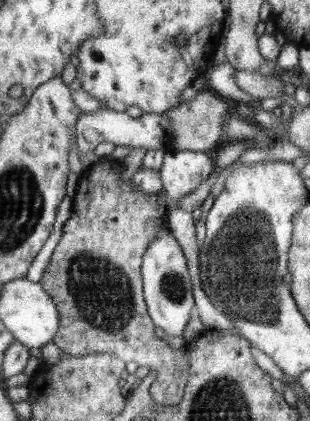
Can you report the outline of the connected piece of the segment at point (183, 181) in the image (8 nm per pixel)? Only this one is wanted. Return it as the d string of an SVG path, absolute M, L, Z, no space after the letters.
M165 150L163 164L157 174L163 182L163 192L167 192L169 198L179 200L191 194L201 182L205 182L213 170L215 160L209 152Z

